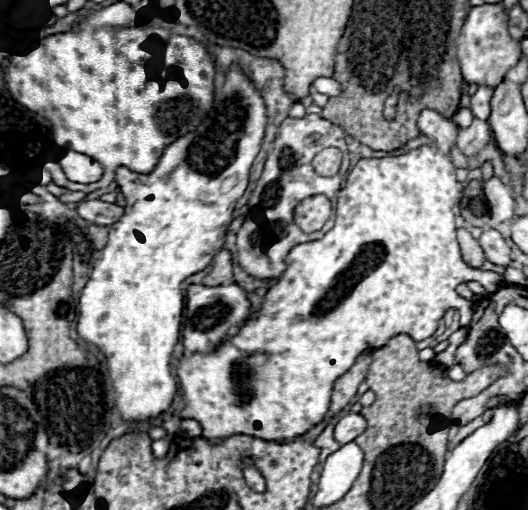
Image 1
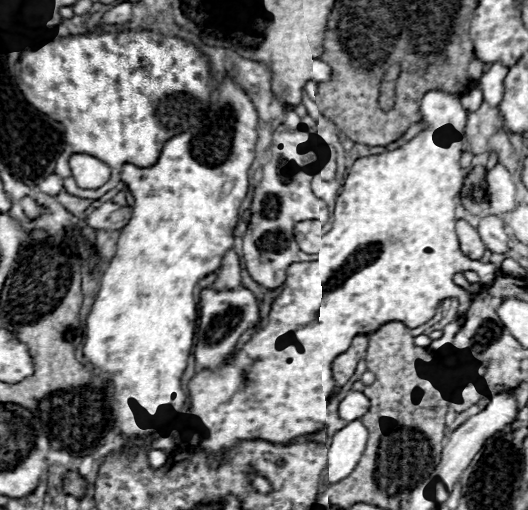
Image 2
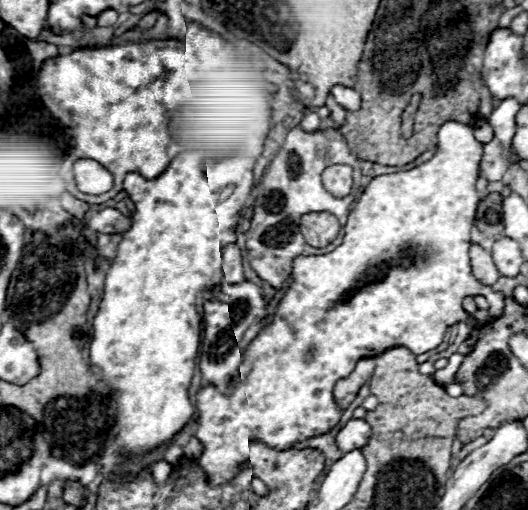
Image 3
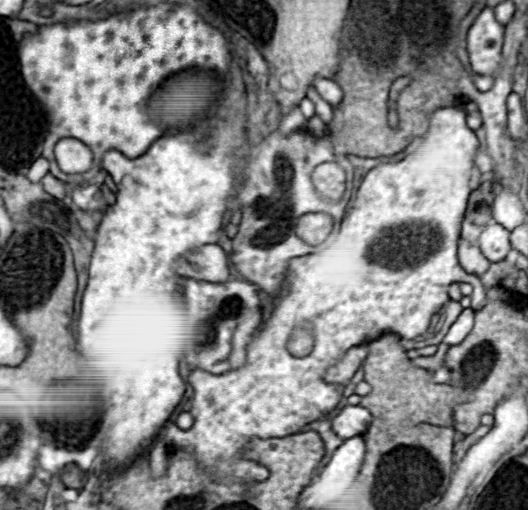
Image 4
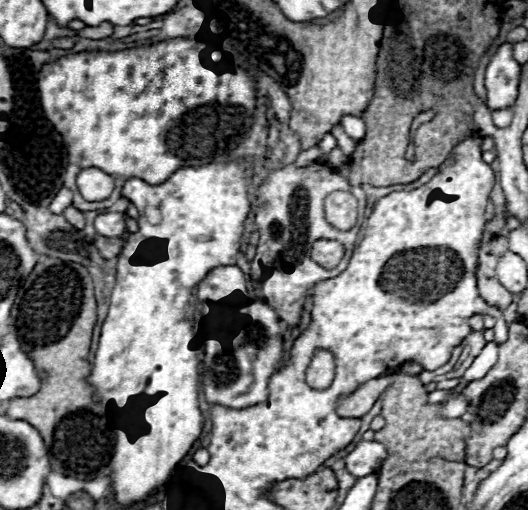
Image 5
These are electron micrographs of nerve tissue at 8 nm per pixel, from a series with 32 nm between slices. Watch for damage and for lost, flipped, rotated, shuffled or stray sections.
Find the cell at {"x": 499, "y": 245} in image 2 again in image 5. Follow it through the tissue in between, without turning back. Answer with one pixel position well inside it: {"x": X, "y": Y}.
{"x": 511, "y": 272}

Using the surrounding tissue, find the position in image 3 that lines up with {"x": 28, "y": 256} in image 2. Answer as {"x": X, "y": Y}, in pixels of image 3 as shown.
{"x": 31, "y": 252}

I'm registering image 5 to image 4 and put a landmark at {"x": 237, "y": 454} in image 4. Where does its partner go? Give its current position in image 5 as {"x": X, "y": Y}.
{"x": 254, "y": 494}

